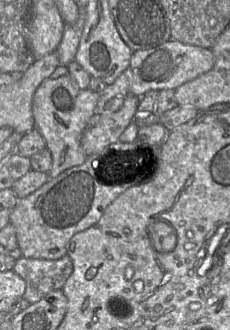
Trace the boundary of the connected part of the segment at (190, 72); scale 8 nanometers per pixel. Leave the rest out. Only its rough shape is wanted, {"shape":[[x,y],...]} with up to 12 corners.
{"shape":[[170,39],[133,51],[129,93],[175,90],[214,65]]}

